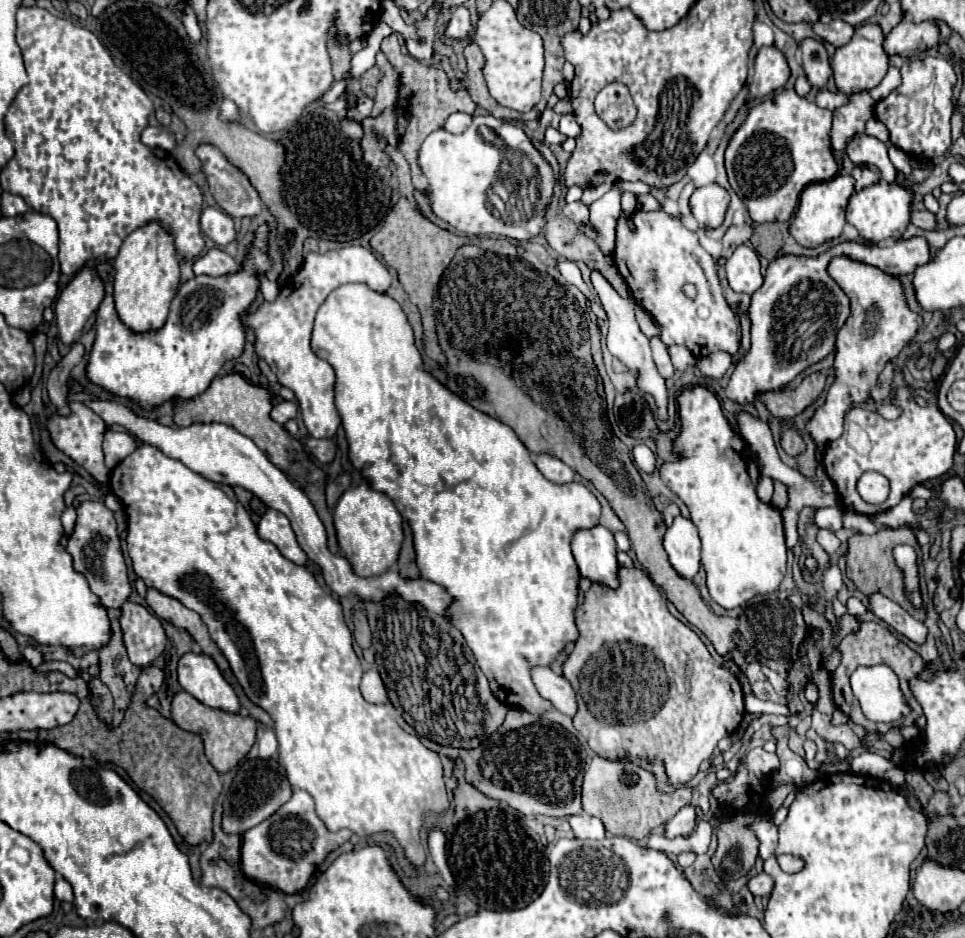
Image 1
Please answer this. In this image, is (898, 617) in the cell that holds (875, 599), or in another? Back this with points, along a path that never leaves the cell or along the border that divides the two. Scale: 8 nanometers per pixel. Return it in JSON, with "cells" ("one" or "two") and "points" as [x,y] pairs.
{"cells":"one","points":[[884,612]]}

